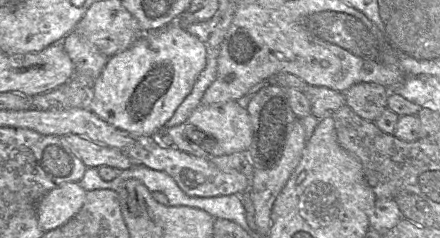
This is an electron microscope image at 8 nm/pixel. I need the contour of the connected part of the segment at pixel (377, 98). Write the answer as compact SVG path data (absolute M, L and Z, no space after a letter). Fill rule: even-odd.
M360 82L344 92L346 104L361 118L375 122L388 106L390 90L377 83Z

